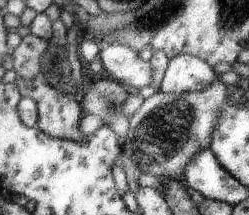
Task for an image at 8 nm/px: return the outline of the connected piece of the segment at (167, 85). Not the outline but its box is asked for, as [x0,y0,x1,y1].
[159,54,216,95]

